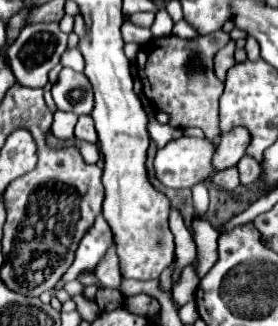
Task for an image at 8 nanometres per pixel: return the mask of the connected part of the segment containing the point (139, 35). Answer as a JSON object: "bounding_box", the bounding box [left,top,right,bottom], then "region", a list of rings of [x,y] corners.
{"bounding_box":[121,20,152,45],"region":[[[125,20],[121,27],[122,37],[125,43],[137,43],[144,45],[152,39],[152,34],[149,28],[142,28],[131,23],[130,20]]]}

